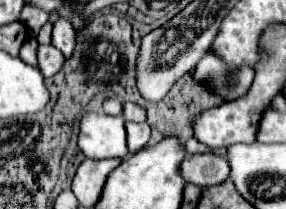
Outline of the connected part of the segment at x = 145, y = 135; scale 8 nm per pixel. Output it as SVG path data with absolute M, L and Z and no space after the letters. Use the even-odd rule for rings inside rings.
M146 121L142 123L126 123L126 135L128 135L128 153L138 153L150 139L150 127Z

